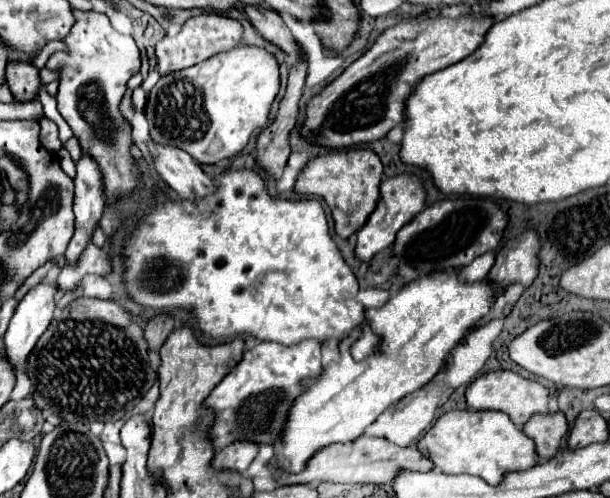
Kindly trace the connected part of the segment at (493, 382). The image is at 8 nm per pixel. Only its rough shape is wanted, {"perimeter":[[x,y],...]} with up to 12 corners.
{"perimeter":[[510,370],[466,388],[470,410],[500,410],[522,428],[548,412],[548,390]]}

